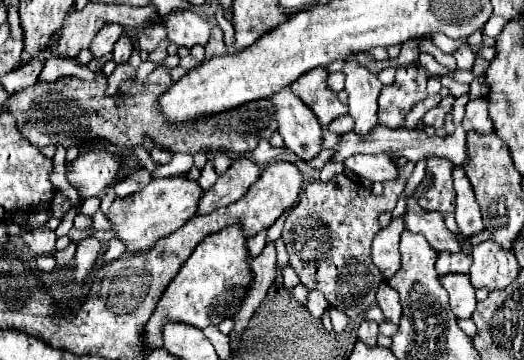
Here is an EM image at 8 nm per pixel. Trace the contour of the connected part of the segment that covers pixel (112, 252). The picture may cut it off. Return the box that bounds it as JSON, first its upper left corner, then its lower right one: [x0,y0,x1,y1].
[103,239,125,263]

